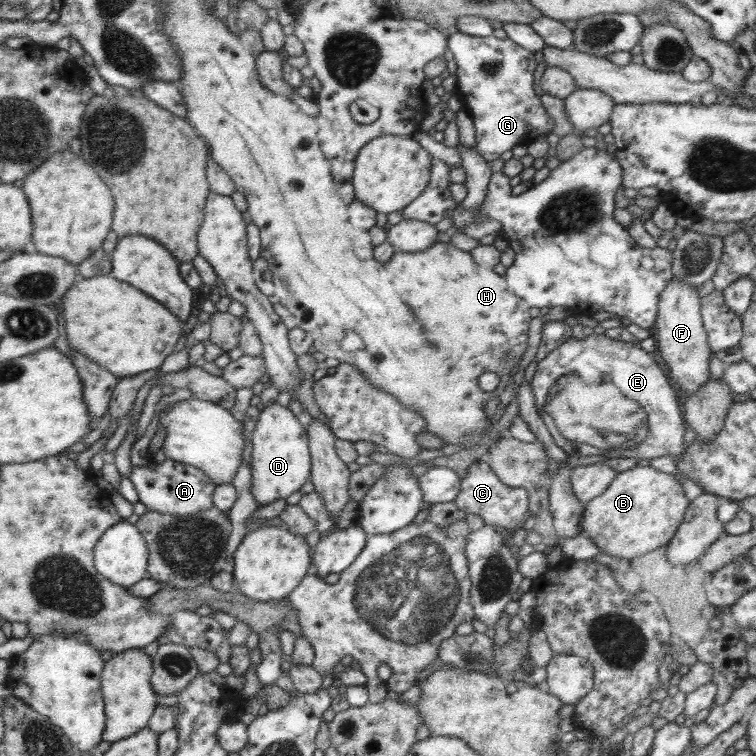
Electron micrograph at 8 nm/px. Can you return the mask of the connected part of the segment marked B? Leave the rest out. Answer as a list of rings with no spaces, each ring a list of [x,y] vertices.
[[[640,466],[618,473],[603,494],[590,500],[582,512],[579,525],[582,534],[593,540],[604,554],[633,559],[669,544],[690,506],[679,478],[659,472],[651,466]]]

